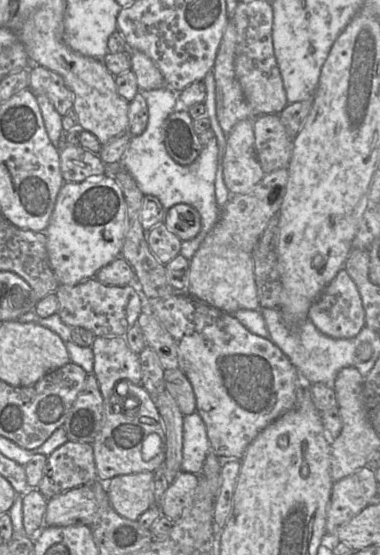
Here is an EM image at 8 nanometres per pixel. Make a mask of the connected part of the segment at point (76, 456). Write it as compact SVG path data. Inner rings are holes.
M67 441L48 456L45 474L37 488L49 500L97 479L92 445Z

